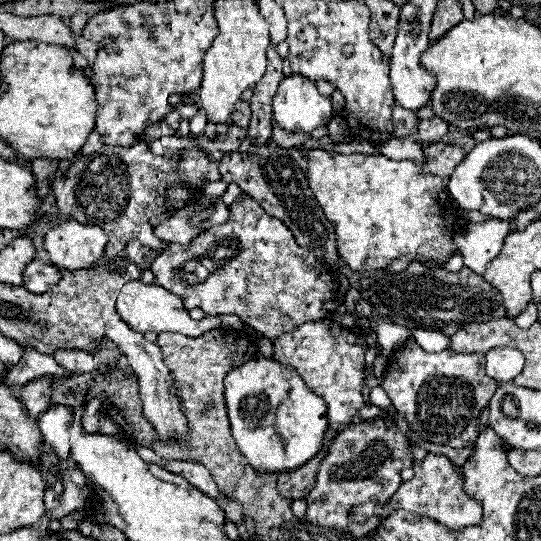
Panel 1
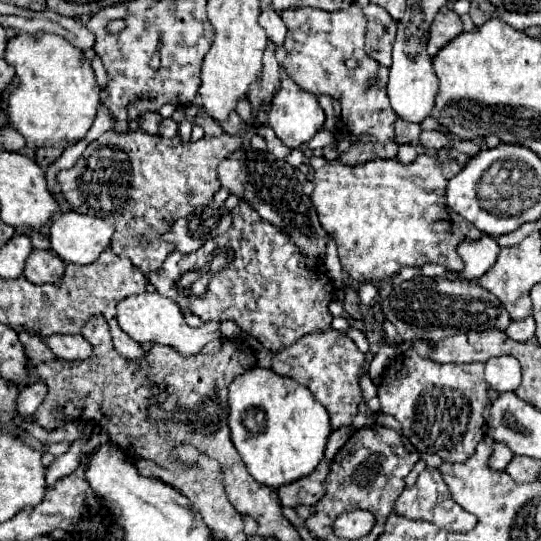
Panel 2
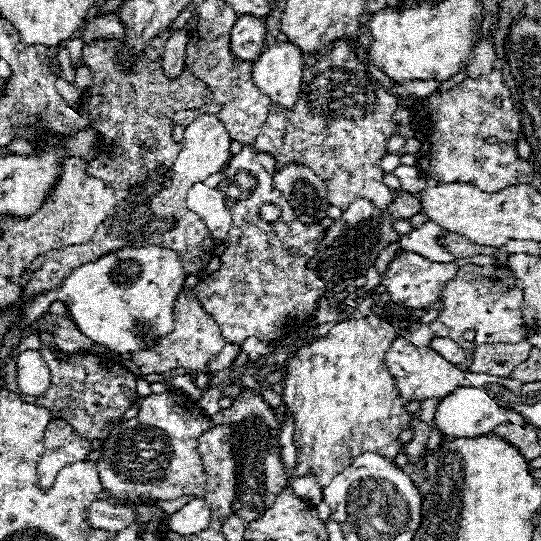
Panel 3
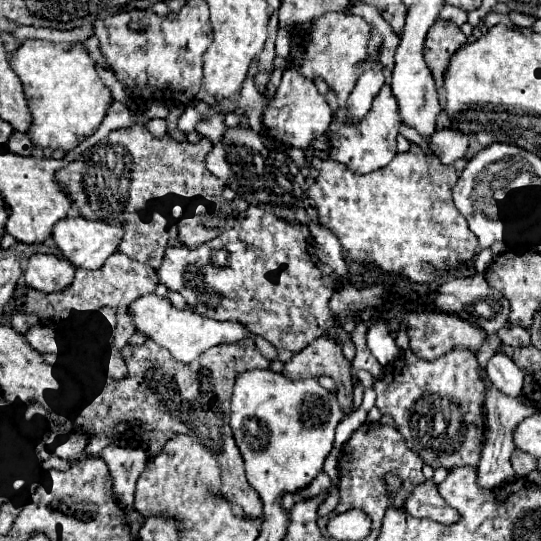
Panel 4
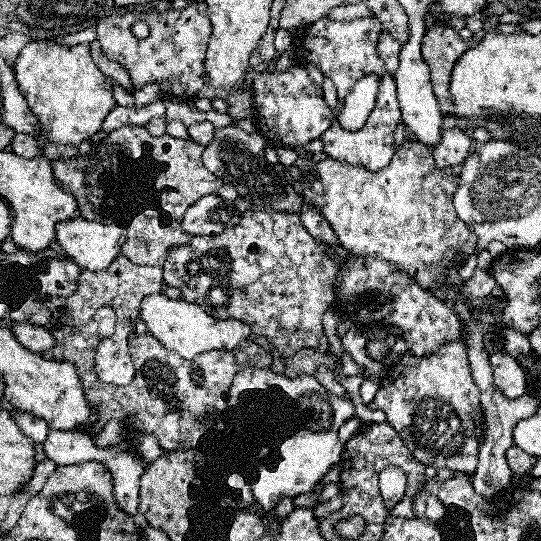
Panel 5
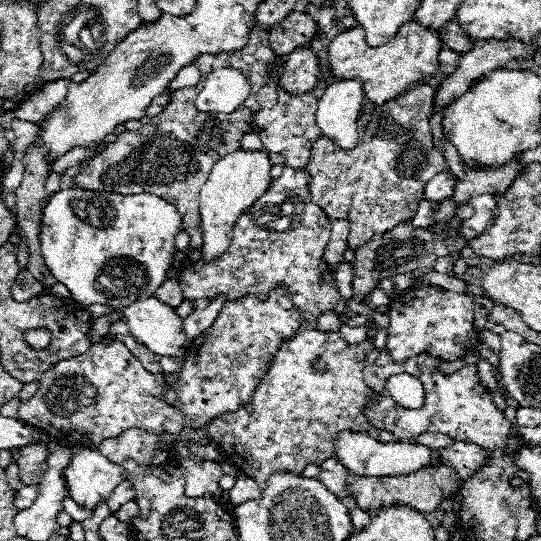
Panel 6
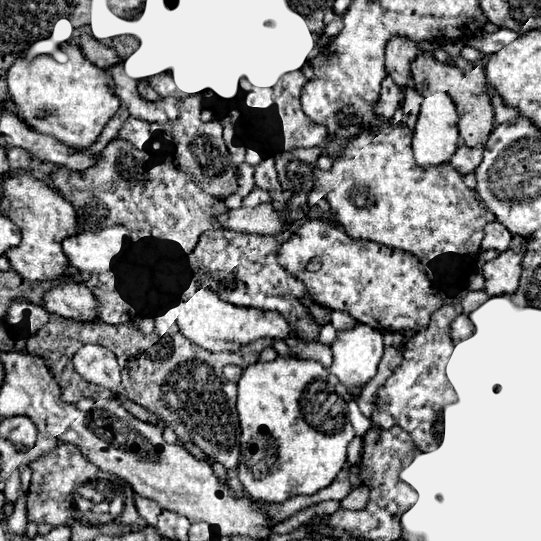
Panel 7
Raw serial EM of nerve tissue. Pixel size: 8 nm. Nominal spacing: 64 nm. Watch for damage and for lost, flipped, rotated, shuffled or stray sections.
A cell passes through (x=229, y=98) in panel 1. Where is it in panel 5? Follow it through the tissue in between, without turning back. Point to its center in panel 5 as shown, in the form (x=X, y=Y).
(x=239, y=0)

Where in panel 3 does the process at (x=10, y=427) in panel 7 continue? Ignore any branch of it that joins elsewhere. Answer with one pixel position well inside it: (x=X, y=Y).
(x=109, y=25)

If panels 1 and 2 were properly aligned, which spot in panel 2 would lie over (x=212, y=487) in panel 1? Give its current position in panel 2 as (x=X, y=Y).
(x=210, y=497)

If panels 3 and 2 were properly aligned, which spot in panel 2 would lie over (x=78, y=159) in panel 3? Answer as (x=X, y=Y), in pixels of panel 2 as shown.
(x=140, y=468)

